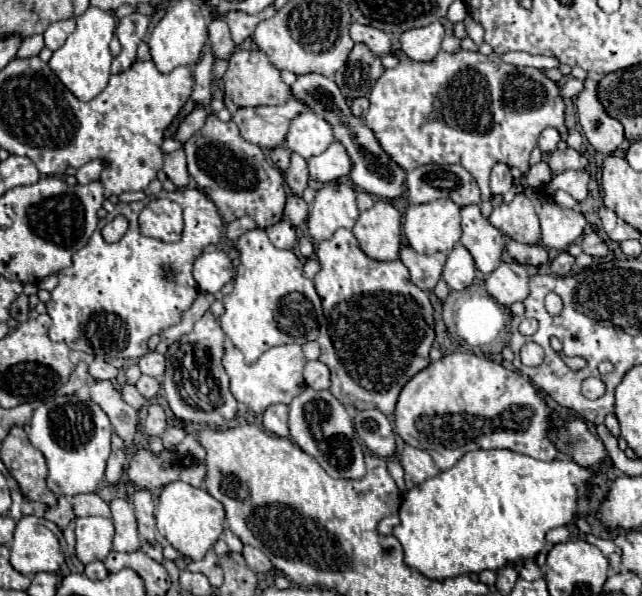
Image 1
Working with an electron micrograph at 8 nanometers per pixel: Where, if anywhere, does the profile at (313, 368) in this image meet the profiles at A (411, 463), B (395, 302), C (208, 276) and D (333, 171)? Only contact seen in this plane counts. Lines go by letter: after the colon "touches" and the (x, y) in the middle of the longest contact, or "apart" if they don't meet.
A: apart
B: touches (327, 368)
C: apart
D: apart

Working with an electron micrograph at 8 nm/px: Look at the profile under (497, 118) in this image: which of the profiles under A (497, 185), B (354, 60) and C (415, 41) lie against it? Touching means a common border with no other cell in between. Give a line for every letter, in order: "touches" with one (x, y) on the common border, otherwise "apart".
A: touches (490, 172)
B: touches (376, 82)
C: touches (419, 61)

